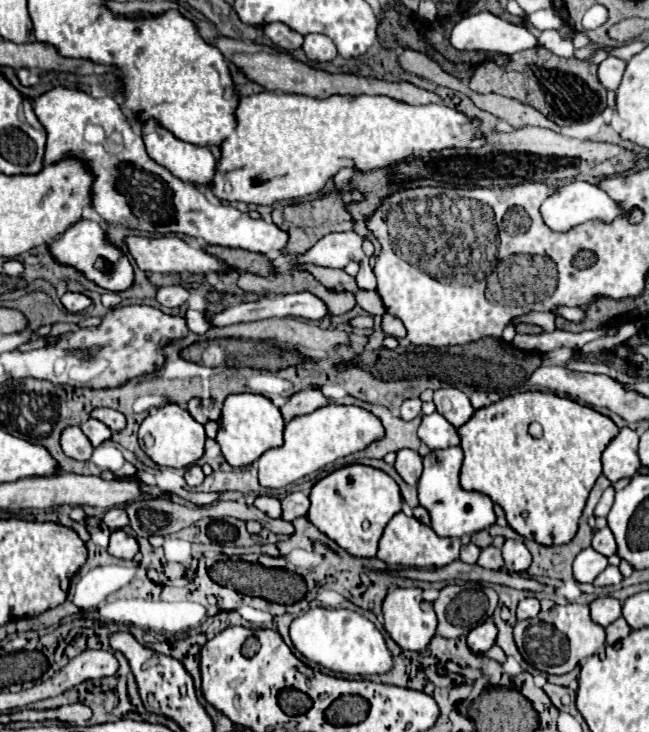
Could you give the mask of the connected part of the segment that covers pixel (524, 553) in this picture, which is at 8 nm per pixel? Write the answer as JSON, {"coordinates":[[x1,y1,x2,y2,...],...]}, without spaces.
{"coordinates":[[506,540,502,546,502,558,506,562,506,570,510,574,522,574,530,568,532,556,528,552,528,548,522,542,516,540]]}

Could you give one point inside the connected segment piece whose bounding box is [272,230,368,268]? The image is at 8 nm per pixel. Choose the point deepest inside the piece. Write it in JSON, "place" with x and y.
{"place":[335,250]}

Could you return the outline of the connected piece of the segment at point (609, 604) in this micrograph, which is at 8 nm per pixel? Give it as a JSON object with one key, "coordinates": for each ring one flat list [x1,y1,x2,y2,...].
{"coordinates":[[596,598,592,604,590,604,590,614,592,614,592,620,600,626,608,626,612,624,616,618,622,616,622,604,616,600,616,598]]}

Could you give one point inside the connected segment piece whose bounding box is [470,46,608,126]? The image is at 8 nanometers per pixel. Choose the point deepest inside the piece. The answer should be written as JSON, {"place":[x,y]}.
{"place":[566,90]}

